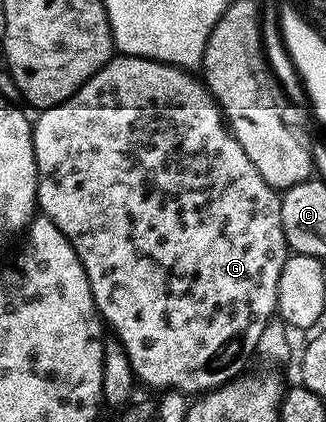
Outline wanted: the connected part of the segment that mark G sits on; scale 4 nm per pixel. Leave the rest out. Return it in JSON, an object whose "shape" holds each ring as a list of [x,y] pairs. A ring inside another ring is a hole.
{"shape":[[[114,54],[100,71],[80,86],[80,90],[76,90],[76,94],[69,96],[63,104],[41,109],[37,116],[32,124],[38,167],[37,207],[41,215],[56,222],[60,234],[64,234],[76,250],[88,274],[98,314],[105,327],[114,331],[111,332],[113,339],[124,346],[135,377],[150,388],[187,394],[205,394],[241,377],[247,371],[250,355],[253,357],[258,351],[264,326],[275,319],[278,311],[280,270],[284,270],[288,249],[280,222],[281,195],[260,178],[260,170],[252,166],[248,154],[244,154],[240,142],[236,142],[210,89],[193,71],[159,60]]]}

